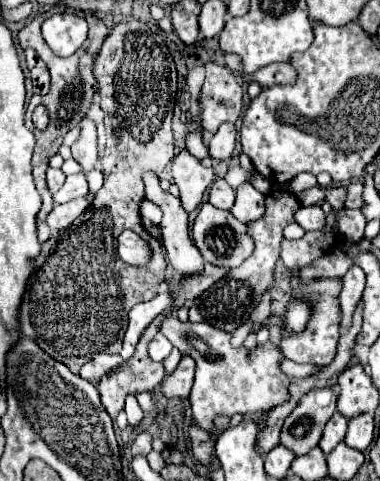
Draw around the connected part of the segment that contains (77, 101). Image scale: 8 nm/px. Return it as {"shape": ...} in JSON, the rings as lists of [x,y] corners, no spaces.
{"shape":[[[39,16],[39,18],[31,20],[29,24],[25,24],[25,26],[19,30],[19,44],[21,44],[21,48],[23,48],[23,46],[35,48],[37,54],[41,56],[41,60],[47,64],[49,74],[51,74],[51,88],[49,88],[49,92],[41,98],[41,104],[43,104],[43,106],[47,108],[47,112],[49,112],[49,126],[47,126],[47,130],[39,132],[39,130],[33,126],[33,122],[29,120],[29,118],[31,118],[31,112],[33,112],[33,108],[35,108],[37,104],[31,102],[31,104],[29,104],[29,110],[27,110],[27,116],[25,116],[25,124],[27,124],[29,130],[33,130],[35,140],[37,140],[35,152],[33,152],[33,178],[35,178],[37,190],[39,190],[39,194],[41,194],[41,198],[43,198],[43,206],[41,206],[41,210],[39,210],[39,214],[37,214],[37,234],[39,234],[39,242],[45,242],[45,240],[49,238],[49,226],[47,226],[45,218],[47,218],[47,214],[49,214],[51,208],[53,208],[53,198],[51,198],[51,192],[49,192],[49,188],[47,188],[47,184],[45,184],[45,170],[47,170],[47,166],[49,166],[49,158],[51,158],[53,154],[57,154],[57,150],[59,150],[59,146],[61,146],[61,142],[63,142],[63,136],[69,132],[71,126],[77,126],[79,120],[83,120],[83,116],[87,114],[89,106],[93,104],[93,96],[97,94],[97,80],[95,80],[95,76],[93,76],[93,60],[95,60],[99,48],[103,46],[101,42],[109,36],[109,28],[105,26],[105,22],[103,22],[101,18],[97,18],[97,16],[85,16],[85,18],[89,20],[89,36],[87,36],[87,40],[83,42],[83,46],[81,46],[73,56],[69,56],[69,58],[59,58],[59,56],[55,56],[55,54],[51,52],[51,48],[45,44],[45,40],[43,40],[43,36],[41,36],[41,24],[43,24],[45,16]]]}

